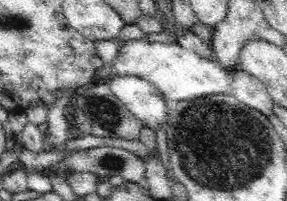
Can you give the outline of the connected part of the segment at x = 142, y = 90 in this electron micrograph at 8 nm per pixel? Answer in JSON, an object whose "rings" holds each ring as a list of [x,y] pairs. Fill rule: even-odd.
{"rings":[[[114,74],[105,82],[112,93],[146,126],[155,129],[164,125],[169,103],[149,81],[135,75]]]}

